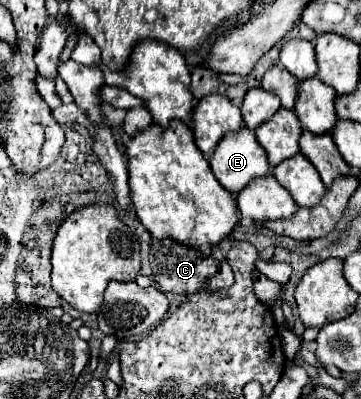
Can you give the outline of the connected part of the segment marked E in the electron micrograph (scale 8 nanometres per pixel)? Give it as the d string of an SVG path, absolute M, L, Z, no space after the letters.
M239 130L237 134L227 134L213 152L211 170L219 184L231 194L239 194L251 180L269 176L271 166L267 154L255 138L253 130Z

